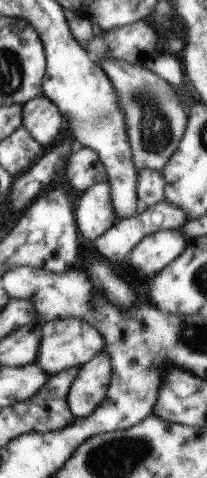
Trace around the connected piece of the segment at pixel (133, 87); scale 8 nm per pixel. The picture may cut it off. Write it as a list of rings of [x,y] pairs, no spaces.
[[[102,59],[103,69],[108,69],[108,77],[116,81],[119,105],[123,106],[127,117],[127,136],[130,138],[131,152],[134,154],[135,168],[163,171],[164,165],[179,147],[186,127],[186,117],[182,117],[182,103],[174,86],[160,79],[156,73],[143,69],[138,63],[128,65],[118,59]]]

